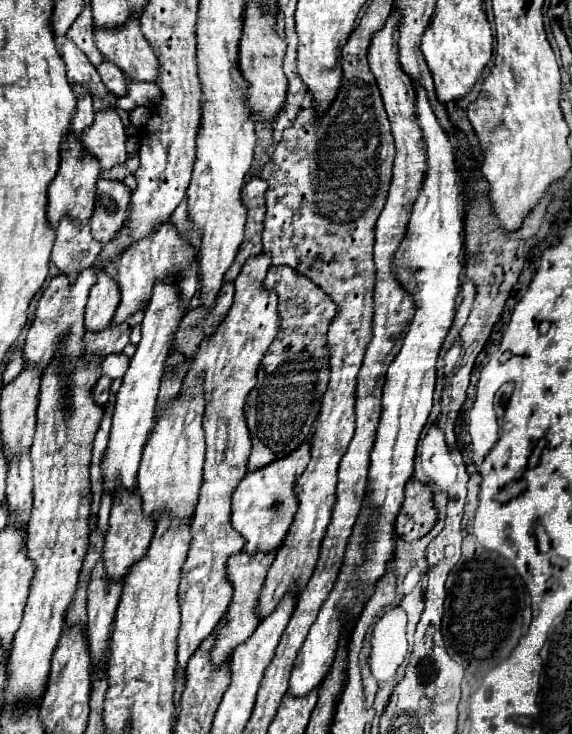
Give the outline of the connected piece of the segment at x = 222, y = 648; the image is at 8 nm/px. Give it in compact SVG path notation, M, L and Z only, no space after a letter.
M241 551L237 555L229 557L229 561L227 561L227 573L229 573L229 579L233 583L235 595L233 595L233 601L231 601L229 611L227 611L227 625L225 625L225 629L221 629L221 633L217 637L217 645L213 647L213 653L211 653L215 665L219 665L221 661L225 661L227 655L237 645L241 645L249 635L253 635L253 631L257 629L257 625L259 625L257 599L259 599L259 593L263 589L263 583L265 583L269 565L273 563L273 557L275 557L275 553L263 553L263 551L257 551L253 555Z

